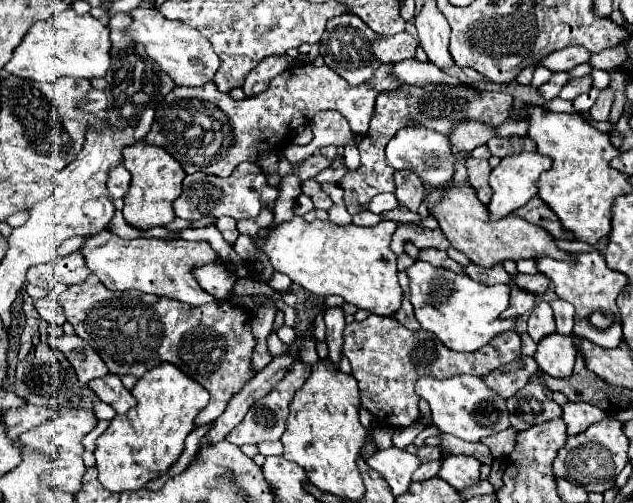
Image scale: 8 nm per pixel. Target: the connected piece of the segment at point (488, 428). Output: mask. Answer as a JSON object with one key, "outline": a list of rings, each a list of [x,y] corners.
{"outline":[[[457,374],[451,378],[423,376],[417,378],[415,392],[431,406],[433,424],[441,432],[453,434],[465,442],[479,442],[481,438],[497,434],[511,426],[505,400],[495,392],[491,392],[477,376],[467,376],[467,374]]]}

